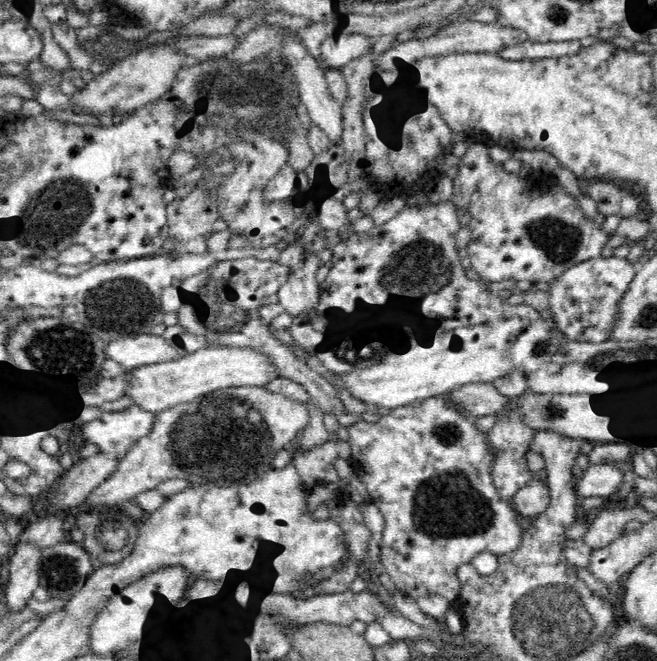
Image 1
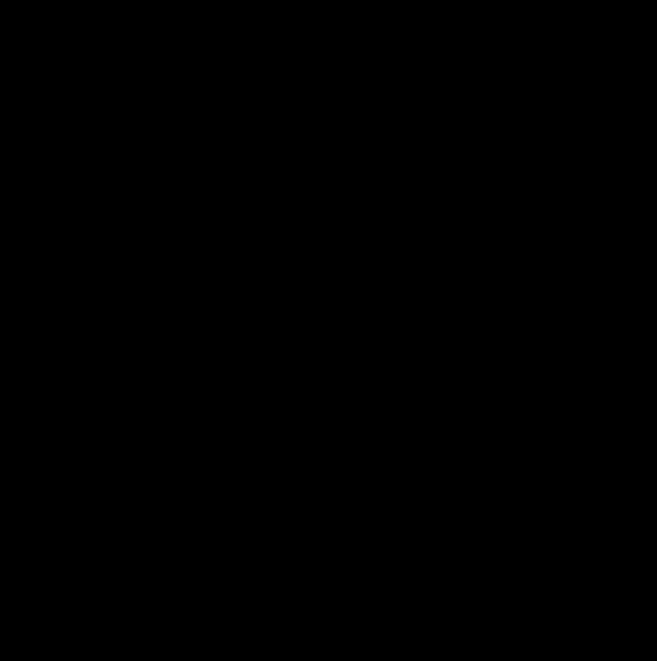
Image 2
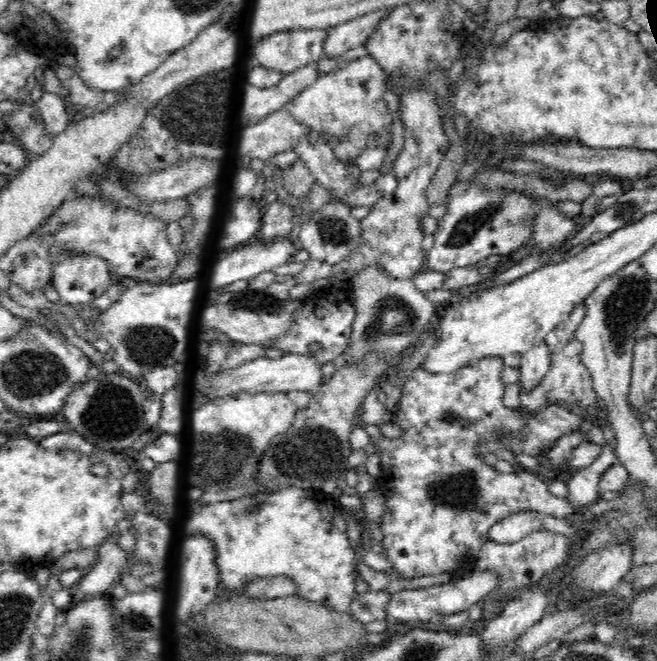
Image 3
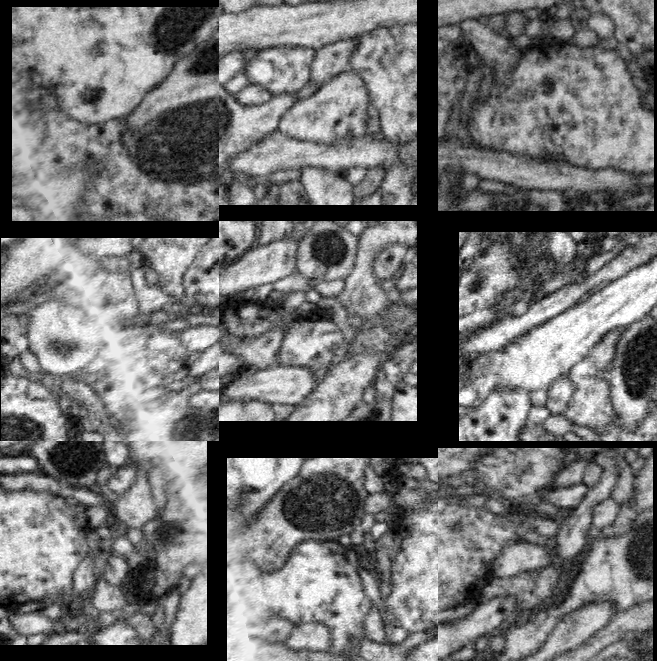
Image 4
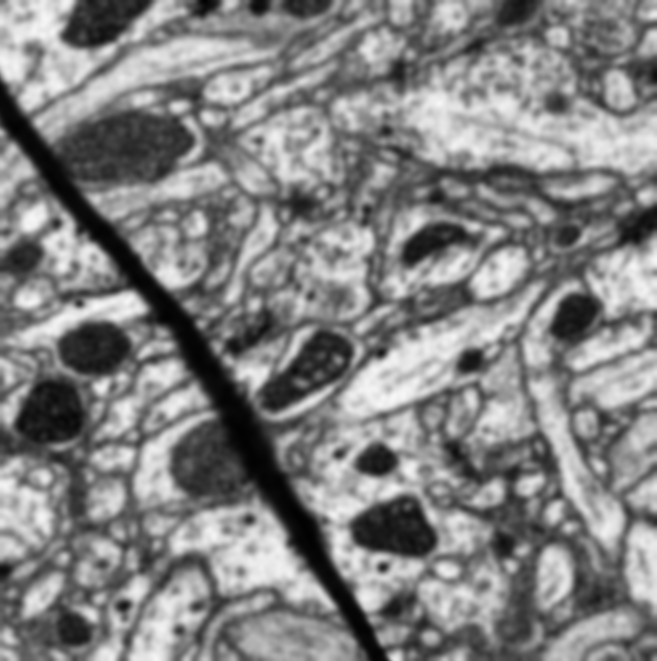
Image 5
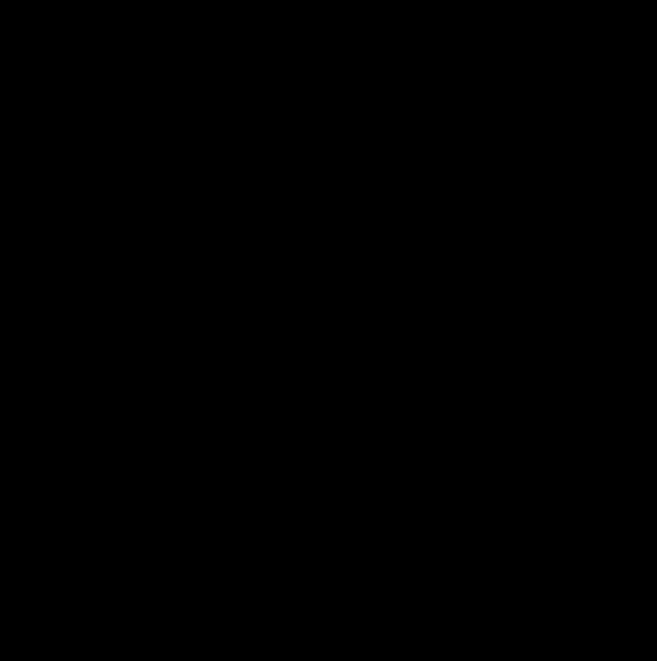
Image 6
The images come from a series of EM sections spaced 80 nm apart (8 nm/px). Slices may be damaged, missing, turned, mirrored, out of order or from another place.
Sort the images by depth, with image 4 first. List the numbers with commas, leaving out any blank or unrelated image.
4, 3, 5, 1

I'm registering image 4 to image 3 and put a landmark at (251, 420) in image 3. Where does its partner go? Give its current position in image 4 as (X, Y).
(263, 470)

